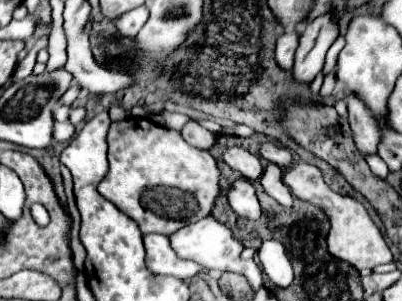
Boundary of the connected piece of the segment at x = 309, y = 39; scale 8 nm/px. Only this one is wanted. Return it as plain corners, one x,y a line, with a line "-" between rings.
321,16
311,20
311,24
303,30
299,38
299,48
295,54
295,66
291,74
301,84
311,84
315,76
321,72
325,54
329,46
339,36
339,26
331,16

